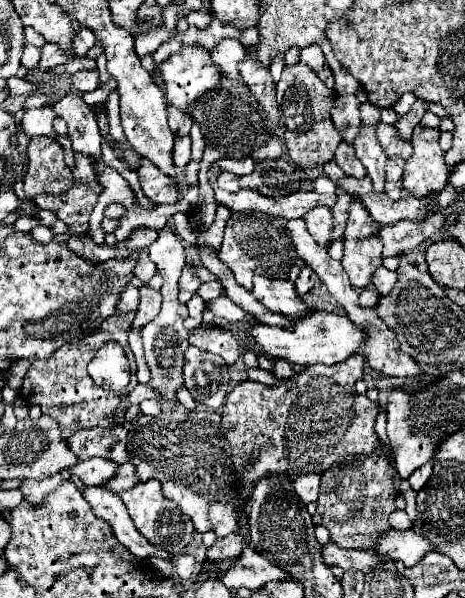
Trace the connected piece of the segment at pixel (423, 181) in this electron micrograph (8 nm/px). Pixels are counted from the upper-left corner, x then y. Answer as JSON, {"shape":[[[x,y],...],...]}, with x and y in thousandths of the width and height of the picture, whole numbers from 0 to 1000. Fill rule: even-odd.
{"shape":[[[901,209],[884,229],[888,259],[871,273],[867,316],[910,333],[931,319],[948,319],[966,303],[966,286],[944,246],[944,216]]]}

